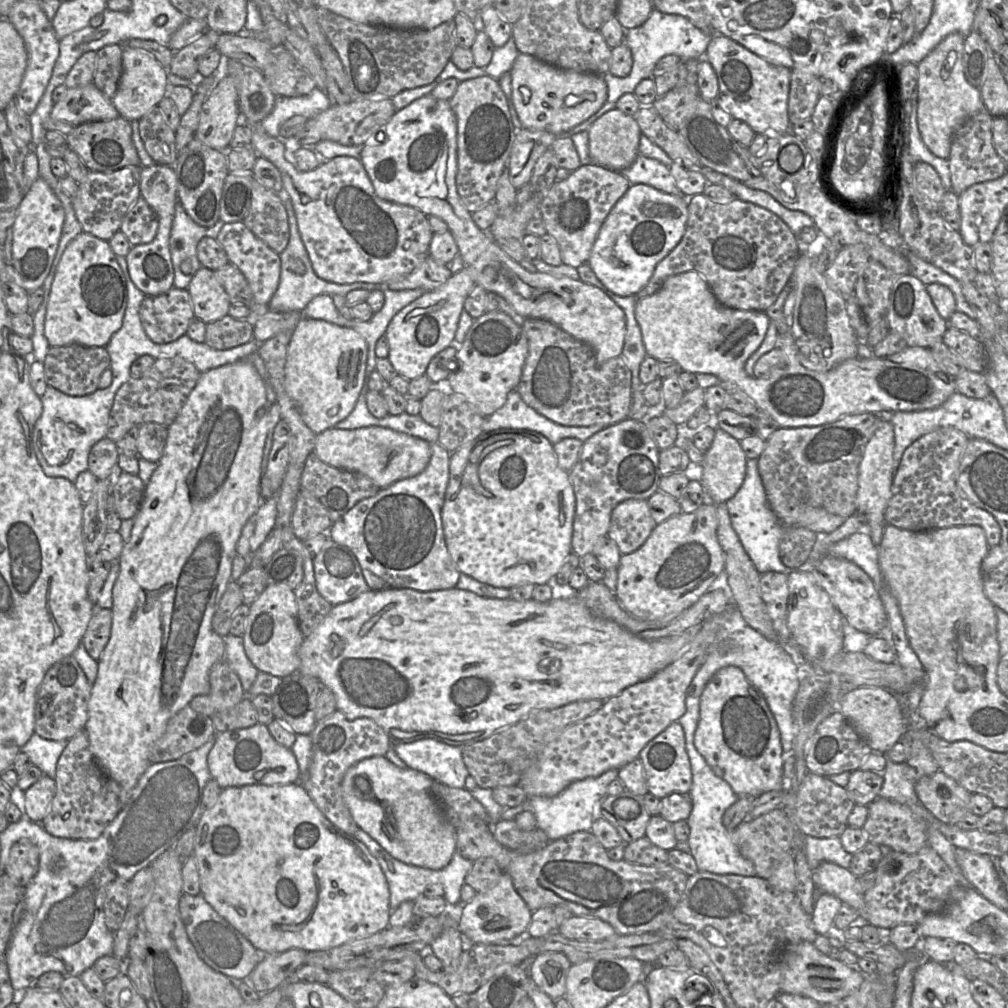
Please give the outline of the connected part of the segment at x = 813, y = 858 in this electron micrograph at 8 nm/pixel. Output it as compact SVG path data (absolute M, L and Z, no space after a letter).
M805 836L804 851L811 870L815 870L822 862L831 862L849 869L852 854L842 846L840 837L815 838Z

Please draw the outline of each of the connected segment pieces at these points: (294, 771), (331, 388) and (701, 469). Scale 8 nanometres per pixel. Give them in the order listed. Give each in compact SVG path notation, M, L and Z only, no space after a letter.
M266 725L216 733L207 765L211 778L224 789L245 785L284 785L296 783L300 778L298 763L291 749L277 743Z
M302 317L288 344L285 390L305 425L316 435L333 428L353 411L366 371L367 344L352 328Z
M716 427L715 436L710 448L704 453L701 465L690 462L688 468L683 472L690 480L697 479L701 482L709 502L718 505L725 504L740 489L745 475L747 458L741 448L740 441Z

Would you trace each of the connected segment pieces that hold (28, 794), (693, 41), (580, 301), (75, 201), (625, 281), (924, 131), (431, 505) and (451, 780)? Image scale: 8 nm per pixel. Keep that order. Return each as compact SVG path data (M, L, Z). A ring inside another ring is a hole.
M47 775L25 791L25 818L41 823L56 793L55 780Z
M654 8L649 18L641 26L626 30L625 32L624 42L630 48L633 57L632 69L629 75L622 78L614 76L609 72L602 75L607 84L608 90L606 102L594 115L572 128L567 133L567 136L571 137L581 131L587 131L599 117L616 108L616 102L622 95L633 93L636 86L643 79L654 78L655 66L662 57L673 54L680 57L682 61L687 61L689 59L702 59L705 57L711 39L711 35L701 31L686 17L682 15L663 13Z
M429 93L396 111L377 133L367 139L359 160L378 197L389 202L414 207L426 216L436 216L447 224L465 268L470 271L476 285L483 287L488 293L502 296L520 316L550 322L573 338L590 346L595 351L599 362L622 355L626 335L626 317L624 311L608 295L580 279L573 280L539 271L535 273L527 271L503 252L487 231L480 230L474 223L472 214L462 204L456 188L457 124L449 100L436 99ZM379 132L385 134L382 142L376 140Z
M127 166L108 173L89 171L82 181L77 182L77 193L70 199L84 232L109 241L120 231L124 216L140 197L140 168Z
M631 184L604 220L594 242L588 264L611 292L621 297L636 295L649 282L655 267L682 239L689 217L688 198L671 195L645 184Z
M951 33L921 62L918 69L917 121L921 138L935 156L948 159L955 132L974 114L985 109L980 89L965 78L963 50L965 36Z
M438 443L431 445L431 457L430 461L420 474L399 480L392 485L380 489L380 491L372 497L366 498L358 502L353 508L351 508L345 515L343 515L338 521L334 522L331 528L328 530L328 538L331 538L334 542L349 548L356 556L364 575L364 578L370 587L370 591L379 591L384 589L414 589L421 592L428 591L440 591L455 588L461 573L455 566L450 553L448 551L445 534L442 523L442 508L445 501L445 494L449 482L449 465L450 465L450 452L448 452L443 446Z
M423 738L397 742L394 750L408 768L423 772L447 786L465 787L469 772L463 762L461 747Z

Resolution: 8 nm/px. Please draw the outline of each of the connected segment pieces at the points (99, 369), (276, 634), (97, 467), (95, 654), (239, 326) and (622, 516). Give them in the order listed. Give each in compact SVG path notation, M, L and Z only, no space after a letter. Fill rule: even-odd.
M80 344L49 346L43 364L48 385L68 395L83 396L98 389L102 372L110 366L110 356L105 347Z
M268 585L249 606L243 634L244 650L251 663L262 672L287 677L300 667L299 649L304 636L299 628L298 605L288 586Z
M104 437L96 442L88 456L88 470L98 479L107 479L118 468L120 451L114 441Z
M94 604L94 612L88 623L87 629L82 637L82 644L86 648L87 653L96 661L100 658L108 640L111 632L112 624L112 611L107 608L96 608Z
M229 314L206 324L205 343L213 349L227 350L253 338L253 320L235 319Z
M627 499L613 509L607 536L616 543L621 554L630 554L645 543L656 525L647 500Z

